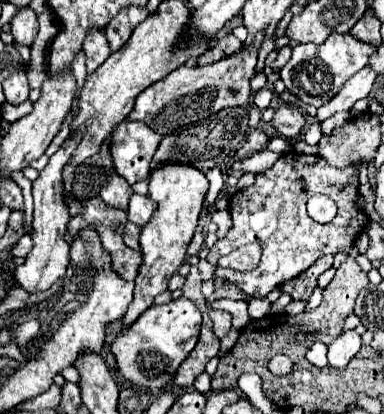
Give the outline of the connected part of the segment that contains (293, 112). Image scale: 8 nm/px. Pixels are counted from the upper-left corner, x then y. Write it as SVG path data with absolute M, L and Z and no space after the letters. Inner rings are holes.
M284 103L274 111L274 117L270 123L282 137L296 139L306 127L306 117L298 107Z

